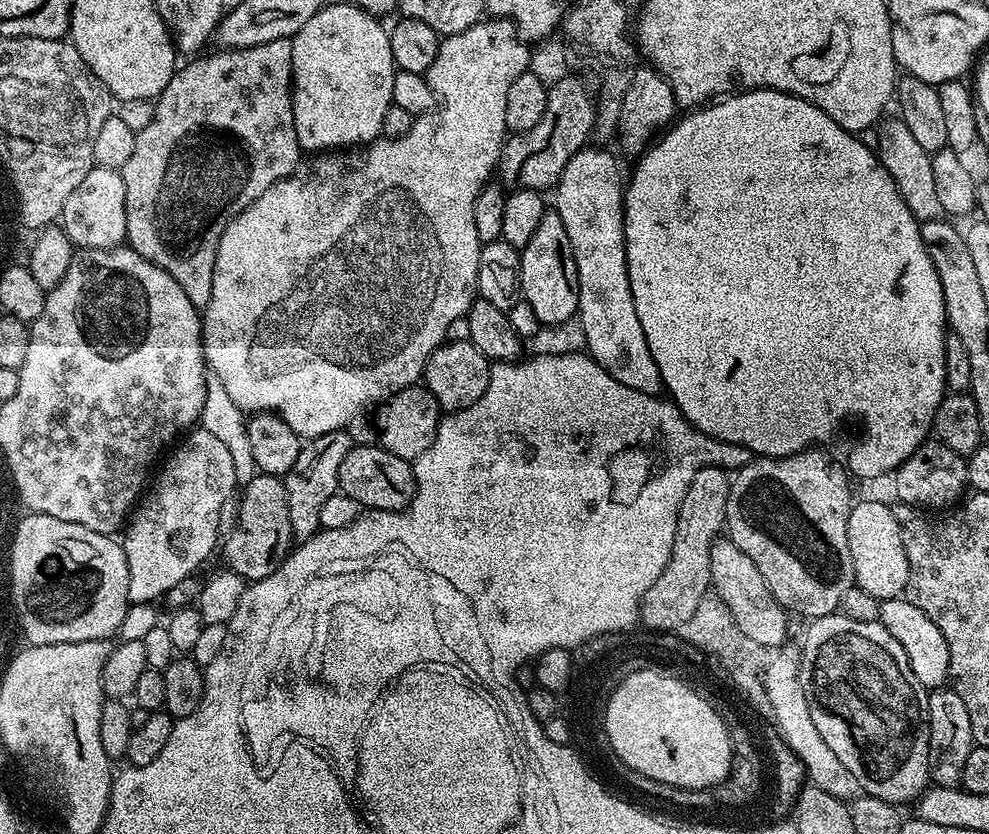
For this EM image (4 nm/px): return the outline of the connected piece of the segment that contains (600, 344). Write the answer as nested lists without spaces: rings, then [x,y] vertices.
[[[585,146],[574,153],[560,181],[555,186],[554,211],[562,218],[574,250],[574,266],[578,266],[578,321],[584,331],[587,355],[597,360],[610,375],[630,390],[642,390],[651,396],[661,391],[658,362],[646,346],[638,310],[634,310],[634,294],[630,294],[630,274],[626,266],[624,241],[625,177],[608,152]]]

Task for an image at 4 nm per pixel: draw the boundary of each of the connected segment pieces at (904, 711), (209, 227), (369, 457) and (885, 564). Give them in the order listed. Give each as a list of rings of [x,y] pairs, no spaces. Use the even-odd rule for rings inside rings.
[[[842,614],[830,616],[818,616],[811,621],[812,624],[804,632],[804,646],[800,651],[800,682],[804,688],[806,702],[809,704],[810,717],[814,720],[818,732],[822,736],[830,749],[834,750],[835,755],[846,766],[855,780],[855,787],[865,796],[882,798],[886,802],[897,806],[911,805],[920,799],[920,796],[929,787],[930,773],[928,770],[928,709],[922,699],[922,689],[918,678],[914,678],[914,670],[910,670],[910,662],[906,658],[906,650],[886,630],[879,622],[854,622],[854,618],[846,618]]]
[[[285,38],[274,42],[262,42],[253,48],[216,50],[213,56],[204,55],[200,54],[195,58],[189,59],[192,61],[185,68],[184,65],[177,67],[176,73],[172,75],[170,82],[166,86],[166,90],[162,90],[162,94],[156,97],[154,101],[156,109],[152,112],[152,121],[144,129],[139,129],[136,132],[134,154],[130,154],[129,160],[126,161],[126,166],[119,169],[122,182],[126,182],[127,247],[133,248],[138,254],[142,254],[142,258],[154,262],[154,266],[166,270],[166,274],[170,274],[170,278],[174,278],[174,282],[178,282],[178,286],[182,286],[182,291],[186,293],[186,298],[190,298],[190,302],[198,310],[207,308],[212,297],[212,291],[214,290],[214,258],[218,254],[218,242],[222,238],[228,223],[242,210],[246,210],[246,206],[250,206],[262,194],[266,194],[266,190],[270,190],[270,186],[274,186],[274,182],[285,180],[287,176],[293,175],[302,160],[302,149],[298,142],[298,134],[294,126],[294,110],[292,109],[291,39]]]
[[[357,444],[342,458],[342,466],[338,466],[339,491],[344,492],[354,502],[358,502],[361,509],[377,512],[402,512],[411,504],[416,496],[416,470],[409,461],[398,458],[398,454],[390,454],[376,444]]]
[[[857,499],[850,510],[846,538],[855,587],[866,590],[866,594],[874,594],[874,598],[880,601],[897,599],[908,584],[908,559],[902,546],[898,520],[894,518],[891,507],[880,500]]]

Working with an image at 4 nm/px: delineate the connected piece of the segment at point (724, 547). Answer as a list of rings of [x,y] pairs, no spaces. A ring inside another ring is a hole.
[[[716,538],[710,543],[710,574],[711,587],[716,589],[718,597],[726,602],[733,615],[734,622],[753,645],[764,650],[776,650],[785,643],[788,632],[786,609],[770,594],[770,586],[766,586],[766,578],[758,574],[758,566],[750,562],[747,554],[742,554],[733,540]],[[721,539],[721,540],[720,540]]]

